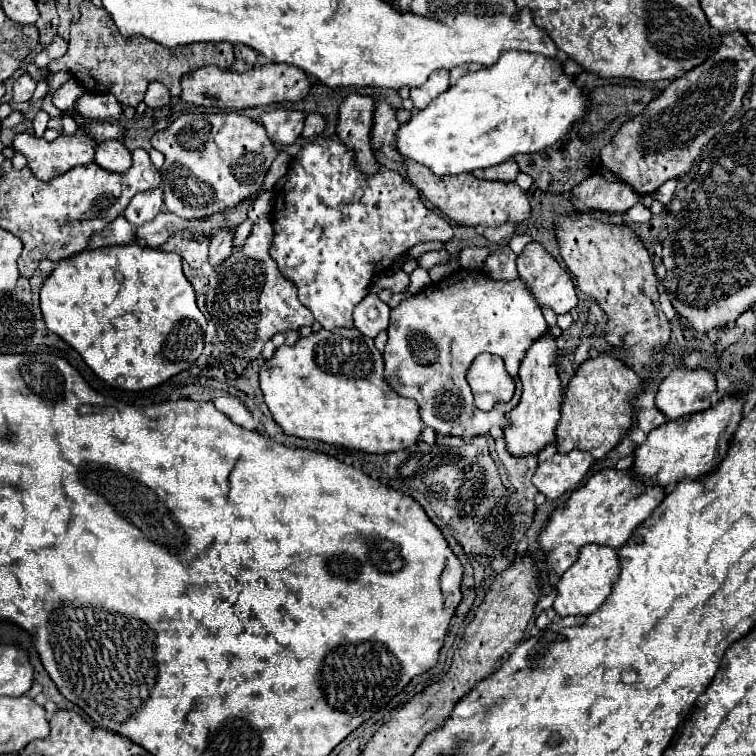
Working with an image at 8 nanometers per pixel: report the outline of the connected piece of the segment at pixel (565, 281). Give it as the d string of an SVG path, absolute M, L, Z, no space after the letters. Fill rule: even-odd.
M525 245L517 257L519 277L531 285L539 305L549 305L555 313L569 313L577 305L577 291L571 275L539 245Z

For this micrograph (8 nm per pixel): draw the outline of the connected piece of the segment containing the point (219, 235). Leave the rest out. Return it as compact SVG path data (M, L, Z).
M215 229L215 233L209 235L209 263L215 267L221 259L227 259L233 249L235 229Z

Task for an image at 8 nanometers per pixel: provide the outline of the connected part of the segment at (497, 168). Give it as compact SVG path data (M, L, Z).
M513 159L505 161L505 163L499 163L499 165L493 165L493 167L487 167L487 169L477 169L473 171L475 177L479 179L487 179L487 181L515 181L515 177L519 175L519 167Z

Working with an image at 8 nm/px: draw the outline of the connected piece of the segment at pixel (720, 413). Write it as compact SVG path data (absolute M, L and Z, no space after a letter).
M725 397L707 411L693 413L677 421L667 421L665 425L653 429L647 441L635 449L633 469L637 471L639 479L671 487L679 483L683 477L695 479L713 471L727 455L729 437L733 439L735 429L739 427L743 417L743 405L745 397Z

